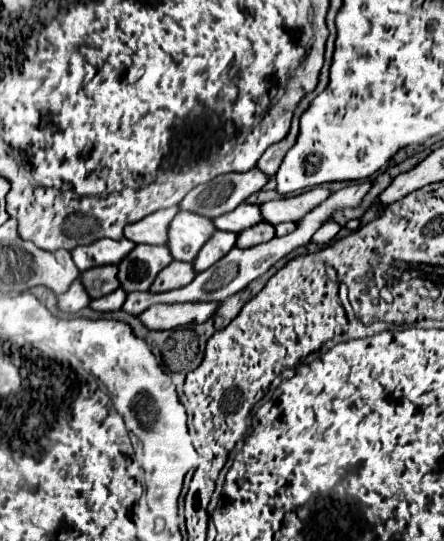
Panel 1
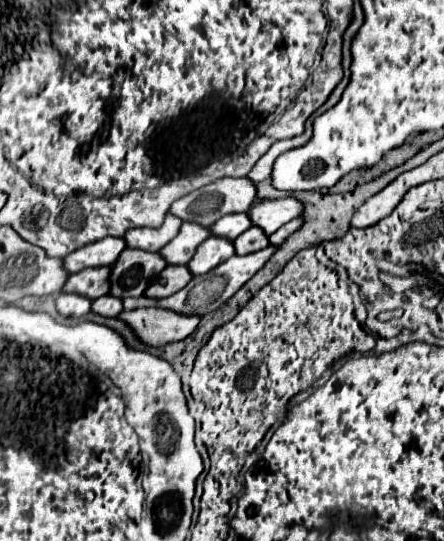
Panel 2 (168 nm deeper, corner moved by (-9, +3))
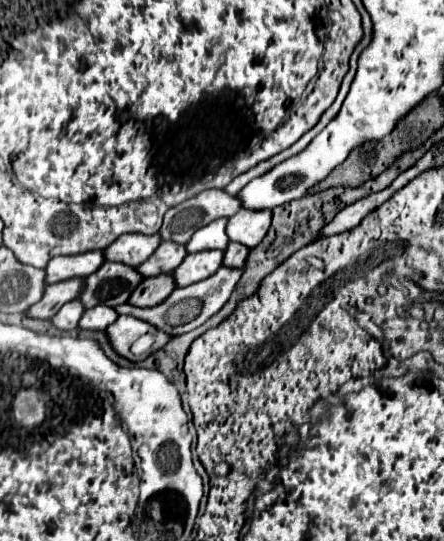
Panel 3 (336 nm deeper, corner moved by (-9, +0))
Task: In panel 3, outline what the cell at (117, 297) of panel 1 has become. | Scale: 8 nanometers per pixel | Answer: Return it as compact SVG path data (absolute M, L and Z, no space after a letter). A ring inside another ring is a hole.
M97 306L97 308L89 308L81 322L79 322L79 328L87 328L87 330L105 330L109 324L113 324L117 320L117 312L109 306Z

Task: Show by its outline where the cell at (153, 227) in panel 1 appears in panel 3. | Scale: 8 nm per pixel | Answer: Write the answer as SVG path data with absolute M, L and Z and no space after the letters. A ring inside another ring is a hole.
M123 234L109 248L105 248L105 258L111 262L123 262L129 266L143 264L161 244L159 234Z

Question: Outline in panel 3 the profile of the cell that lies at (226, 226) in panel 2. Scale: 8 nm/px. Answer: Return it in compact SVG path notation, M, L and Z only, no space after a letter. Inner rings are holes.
M219 218L199 228L189 240L187 250L189 252L201 252L201 250L213 250L213 248L225 250L229 244L229 236L225 236L225 224L227 224L227 218Z

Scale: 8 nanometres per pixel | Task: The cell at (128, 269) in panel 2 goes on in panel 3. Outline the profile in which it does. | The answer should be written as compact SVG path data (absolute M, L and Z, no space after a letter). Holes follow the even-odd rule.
M105 262L97 272L85 278L85 288L81 292L81 302L85 308L93 308L97 304L119 306L129 300L133 288L141 284L143 276L137 268L117 262Z

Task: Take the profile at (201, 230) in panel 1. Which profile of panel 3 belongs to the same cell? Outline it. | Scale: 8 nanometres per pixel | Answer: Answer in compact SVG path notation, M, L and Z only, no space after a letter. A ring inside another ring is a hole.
M163 242L161 248L157 248L153 252L153 256L149 260L145 260L137 270L149 278L149 276L159 276L159 274L171 274L187 256L185 246L177 244L177 242Z

